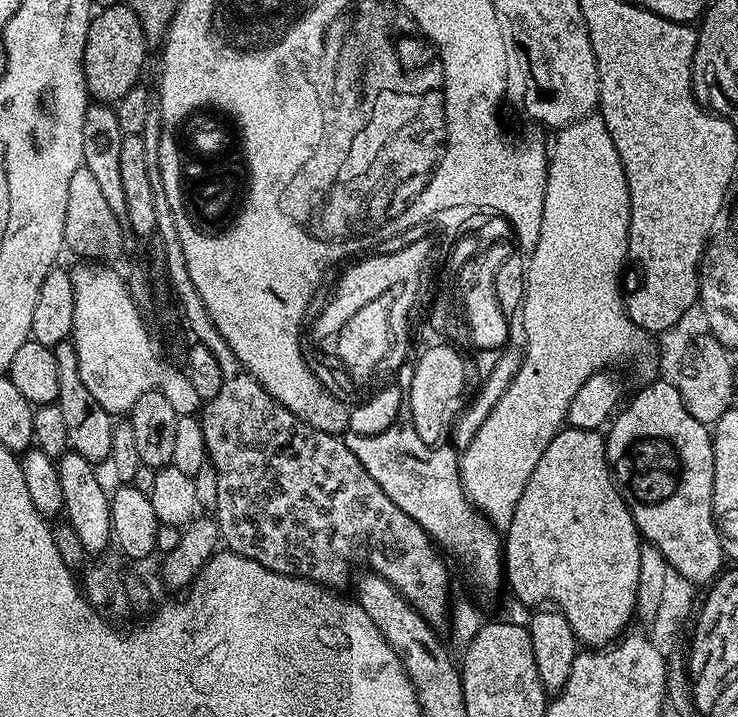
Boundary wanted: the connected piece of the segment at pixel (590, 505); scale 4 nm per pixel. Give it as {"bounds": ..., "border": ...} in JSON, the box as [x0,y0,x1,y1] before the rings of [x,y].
{"bounds":[502,426,642,646],"border":[[[565,426],[557,432],[556,437],[542,450],[542,458],[538,458],[538,466],[534,466],[534,474],[530,474],[530,482],[522,490],[522,498],[518,498],[518,506],[514,506],[514,518],[510,518],[510,526],[502,540],[504,554],[504,567],[506,569],[507,587],[512,587],[512,592],[524,604],[532,606],[551,606],[560,612],[570,622],[577,641],[584,646],[603,646],[615,641],[633,623],[636,610],[636,595],[638,594],[639,550],[642,537],[636,528],[634,518],[620,497],[620,490],[612,478],[612,470],[608,467],[608,446],[605,437],[596,430],[582,430]]]}

